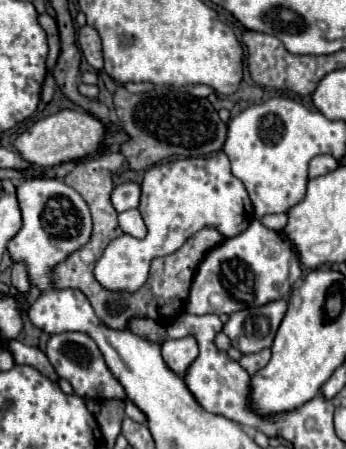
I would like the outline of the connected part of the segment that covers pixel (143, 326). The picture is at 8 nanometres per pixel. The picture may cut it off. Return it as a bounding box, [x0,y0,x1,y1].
[130,319,166,339]

